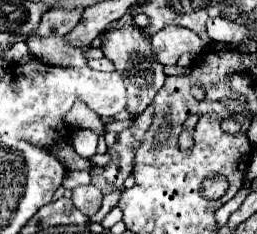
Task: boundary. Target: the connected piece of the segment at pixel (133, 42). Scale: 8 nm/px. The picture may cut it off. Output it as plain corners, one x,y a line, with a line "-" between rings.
125,25
125,27
111,27
107,31
101,33
103,41
101,41
101,49
105,53
105,57
109,57
115,63
115,69
119,73
123,73
125,85
127,85
127,109
133,115
139,115
141,111
145,111
145,107
153,101
155,93
163,87
165,83
165,73
163,73
163,65
155,61
155,55
151,55
151,39
147,37
147,33
137,27
137,25

